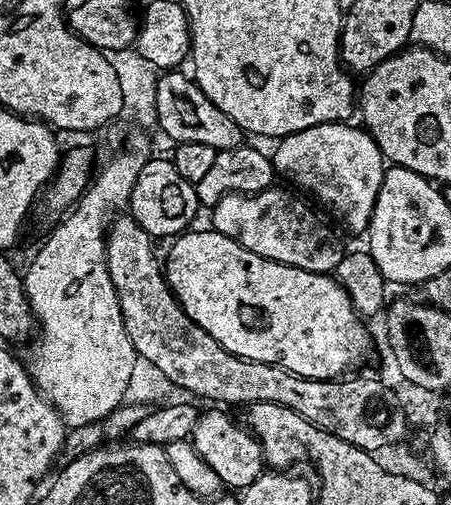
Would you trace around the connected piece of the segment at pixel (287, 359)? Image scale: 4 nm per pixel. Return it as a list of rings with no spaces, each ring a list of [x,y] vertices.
[[[211,228],[196,229],[171,239],[168,258],[166,254],[168,287],[176,295],[184,315],[210,332],[226,352],[246,360],[280,366],[303,378],[321,380],[335,379],[348,372],[343,370],[359,364],[372,338],[350,296],[332,274],[315,274],[266,260],[242,248],[242,244],[230,240],[230,236],[222,236],[222,232]]]

